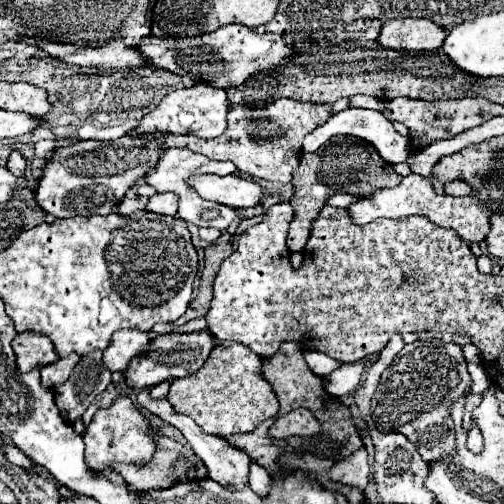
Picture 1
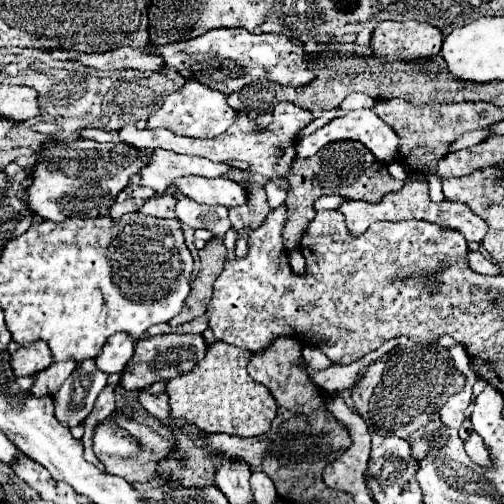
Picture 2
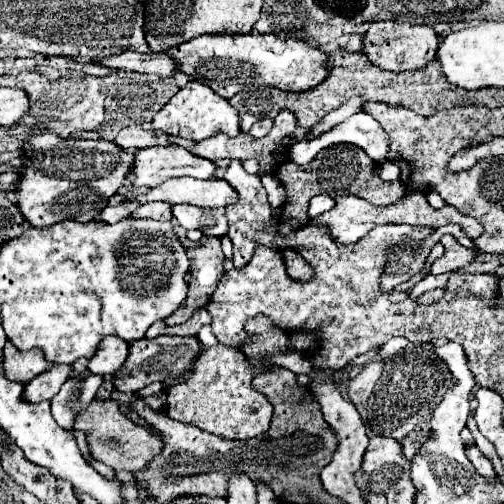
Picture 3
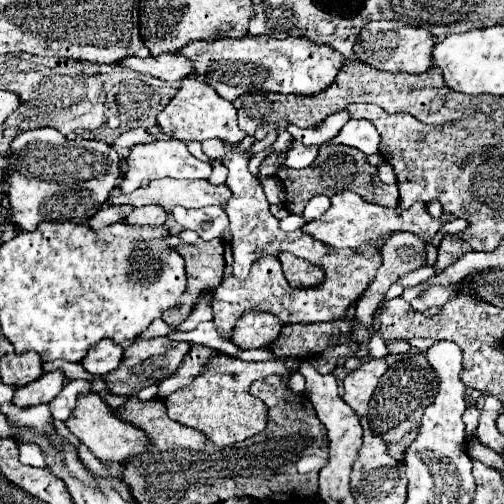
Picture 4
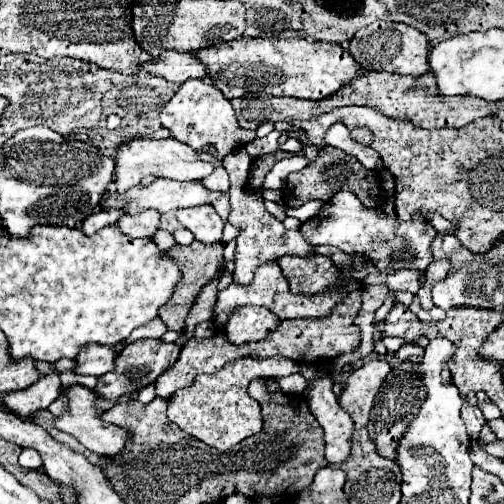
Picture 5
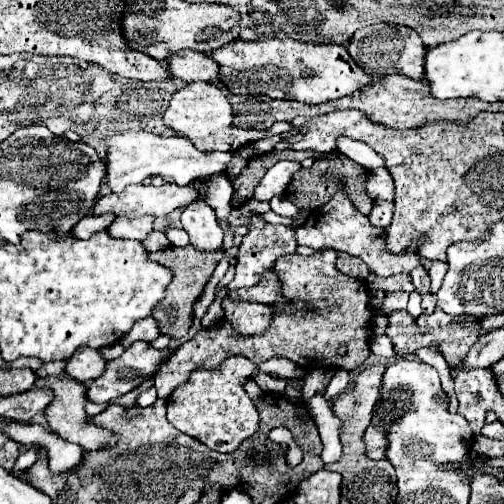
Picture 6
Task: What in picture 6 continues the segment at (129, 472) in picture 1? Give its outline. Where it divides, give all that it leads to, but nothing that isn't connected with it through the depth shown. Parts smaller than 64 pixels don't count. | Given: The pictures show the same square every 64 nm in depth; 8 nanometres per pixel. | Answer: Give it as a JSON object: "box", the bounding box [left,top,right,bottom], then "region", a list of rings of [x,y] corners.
{"box":[34,374,116,450],"region":[[[66,374],[46,376],[46,378],[36,378],[34,388],[50,388],[54,392],[52,402],[44,410],[44,416],[46,416],[46,422],[48,422],[50,430],[56,432],[60,438],[64,438],[68,442],[74,442],[74,444],[80,444],[84,450],[98,450],[98,448],[104,448],[108,444],[114,444],[116,436],[112,432],[108,432],[104,428],[96,428],[94,424],[88,422],[88,416],[84,414],[84,406],[88,402],[86,396],[84,396],[86,388],[80,382],[68,378]]]}

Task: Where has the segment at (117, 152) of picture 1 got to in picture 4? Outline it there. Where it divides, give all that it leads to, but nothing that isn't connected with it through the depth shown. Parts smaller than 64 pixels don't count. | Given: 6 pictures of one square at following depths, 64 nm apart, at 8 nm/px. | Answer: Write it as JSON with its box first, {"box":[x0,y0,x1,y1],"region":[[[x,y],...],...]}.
{"box":[2,128,122,232],"region":[[[34,128],[20,132],[12,144],[8,154],[8,170],[2,180],[6,186],[6,196],[10,202],[10,218],[12,224],[22,232],[32,232],[40,222],[74,222],[80,224],[96,214],[96,208],[100,208],[110,192],[114,190],[118,178],[120,178],[120,166],[122,158],[112,150],[112,146],[102,144],[98,140],[68,140],[58,130],[52,128]]]}

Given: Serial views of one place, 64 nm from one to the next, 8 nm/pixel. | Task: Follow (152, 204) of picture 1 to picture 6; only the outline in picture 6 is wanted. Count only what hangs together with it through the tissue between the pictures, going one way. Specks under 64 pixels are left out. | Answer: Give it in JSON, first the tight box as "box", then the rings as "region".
{"box":[108,216,154,240],"region":[[[152,216],[116,218],[110,224],[108,234],[112,238],[120,238],[120,240],[144,240],[152,232],[152,224],[154,224]]]}

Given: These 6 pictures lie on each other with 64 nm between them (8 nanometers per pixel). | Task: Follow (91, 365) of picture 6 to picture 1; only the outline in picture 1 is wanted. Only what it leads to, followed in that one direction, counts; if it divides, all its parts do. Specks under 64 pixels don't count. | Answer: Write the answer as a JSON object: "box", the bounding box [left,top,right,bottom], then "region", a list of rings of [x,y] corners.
{"box":[102,330,152,372],"region":[[[118,330],[118,332],[114,332],[114,336],[112,336],[112,340],[110,340],[110,344],[102,356],[104,368],[108,368],[110,372],[124,372],[128,368],[128,362],[136,354],[144,352],[150,338],[152,338],[152,334],[140,332],[140,330]]]}

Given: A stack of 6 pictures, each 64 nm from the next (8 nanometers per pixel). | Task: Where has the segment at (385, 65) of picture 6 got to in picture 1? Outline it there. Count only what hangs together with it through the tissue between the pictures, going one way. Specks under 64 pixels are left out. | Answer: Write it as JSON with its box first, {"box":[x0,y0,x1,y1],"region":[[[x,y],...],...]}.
{"box":[378,18,446,52],"region":[[[424,18],[388,20],[380,28],[378,44],[382,48],[406,50],[406,52],[432,52],[442,46],[446,32]]]}

